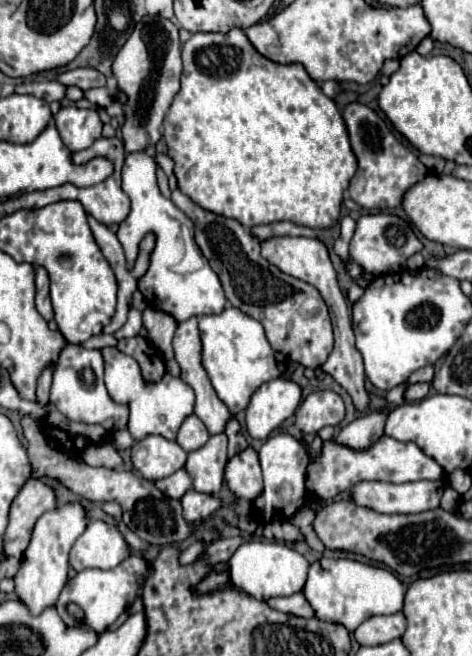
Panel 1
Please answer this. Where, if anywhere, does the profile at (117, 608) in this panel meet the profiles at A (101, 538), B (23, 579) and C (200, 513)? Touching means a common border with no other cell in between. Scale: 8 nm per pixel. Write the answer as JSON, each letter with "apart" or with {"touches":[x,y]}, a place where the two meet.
{"A":{"touches":[106,568]},"B":{"touches":[60,592]},"C":"apart"}

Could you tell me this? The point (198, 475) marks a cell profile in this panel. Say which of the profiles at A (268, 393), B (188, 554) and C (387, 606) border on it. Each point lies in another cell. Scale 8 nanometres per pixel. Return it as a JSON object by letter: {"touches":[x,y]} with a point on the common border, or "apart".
{"A":"apart","B":"apart","C":"apart"}

